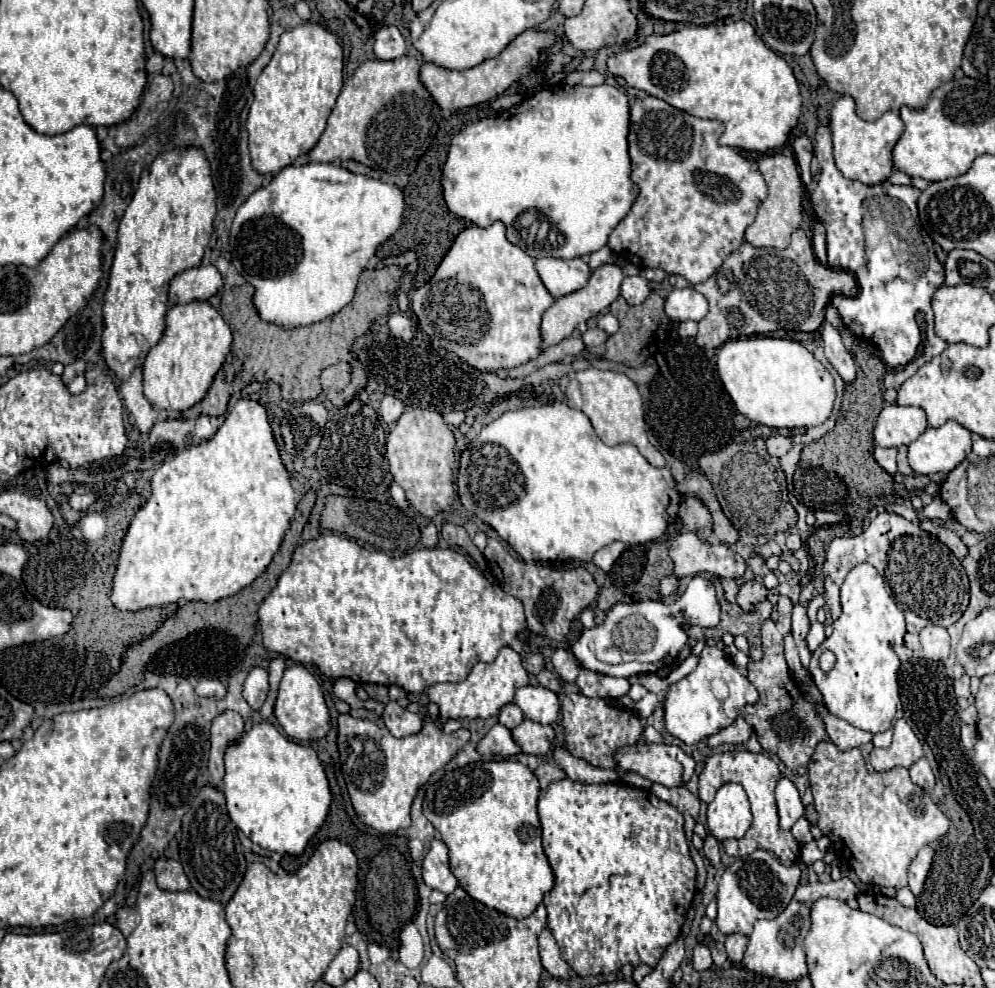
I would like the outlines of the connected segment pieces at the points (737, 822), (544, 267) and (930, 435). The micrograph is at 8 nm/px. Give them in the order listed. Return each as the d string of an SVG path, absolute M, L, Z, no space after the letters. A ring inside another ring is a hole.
M725 783L707 807L707 829L719 841L741 839L751 825L751 811L745 789L739 783Z
M543 257L535 261L535 267L553 299L579 291L589 281L589 267L583 257L575 257L567 261L555 257Z
M957 421L941 427L927 427L925 433L909 445L909 465L919 475L947 475L971 451L971 433Z

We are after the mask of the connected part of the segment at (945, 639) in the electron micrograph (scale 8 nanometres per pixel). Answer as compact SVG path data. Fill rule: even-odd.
M925 627L919 637L925 659L943 661L949 657L949 633L945 627Z

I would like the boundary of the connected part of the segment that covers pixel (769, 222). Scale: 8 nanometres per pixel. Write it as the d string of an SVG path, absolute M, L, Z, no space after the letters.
M791 155L763 156L758 162L757 167L763 175L763 179L767 181L769 187L769 195L767 199L761 203L759 211L757 211L757 219L753 221L753 225L747 227L745 231L745 241L751 243L753 247L777 247L777 249L785 249L791 241L791 233L799 227L801 223L801 193L803 193L803 183L799 177L799 169L797 163Z

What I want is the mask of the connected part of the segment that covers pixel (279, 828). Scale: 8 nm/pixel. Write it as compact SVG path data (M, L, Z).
M255 723L249 731L241 735L241 739L229 741L225 751L225 777L223 777L223 793L227 801L227 811L239 831L243 831L253 843L263 849L301 855L307 847L307 841L315 835L315 831L323 825L329 805L331 791L317 753L311 747L303 747L285 739L277 727L271 723Z

